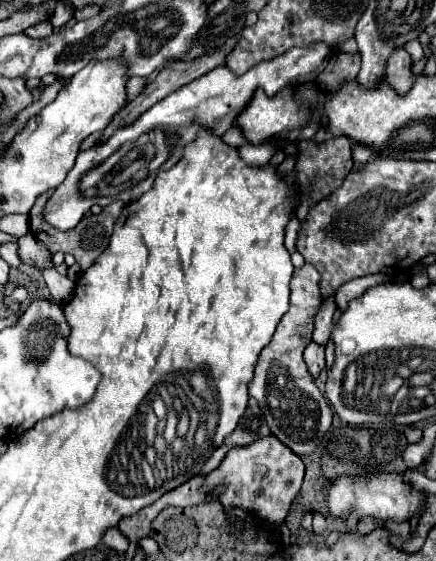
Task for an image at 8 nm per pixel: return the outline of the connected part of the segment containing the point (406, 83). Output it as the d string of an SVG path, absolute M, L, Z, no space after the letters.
M403 48L397 50L397 54L393 54L393 58L389 58L389 62L387 62L387 78L389 78L391 88L397 94L407 94L409 88L415 84L417 76L413 74L411 58Z

